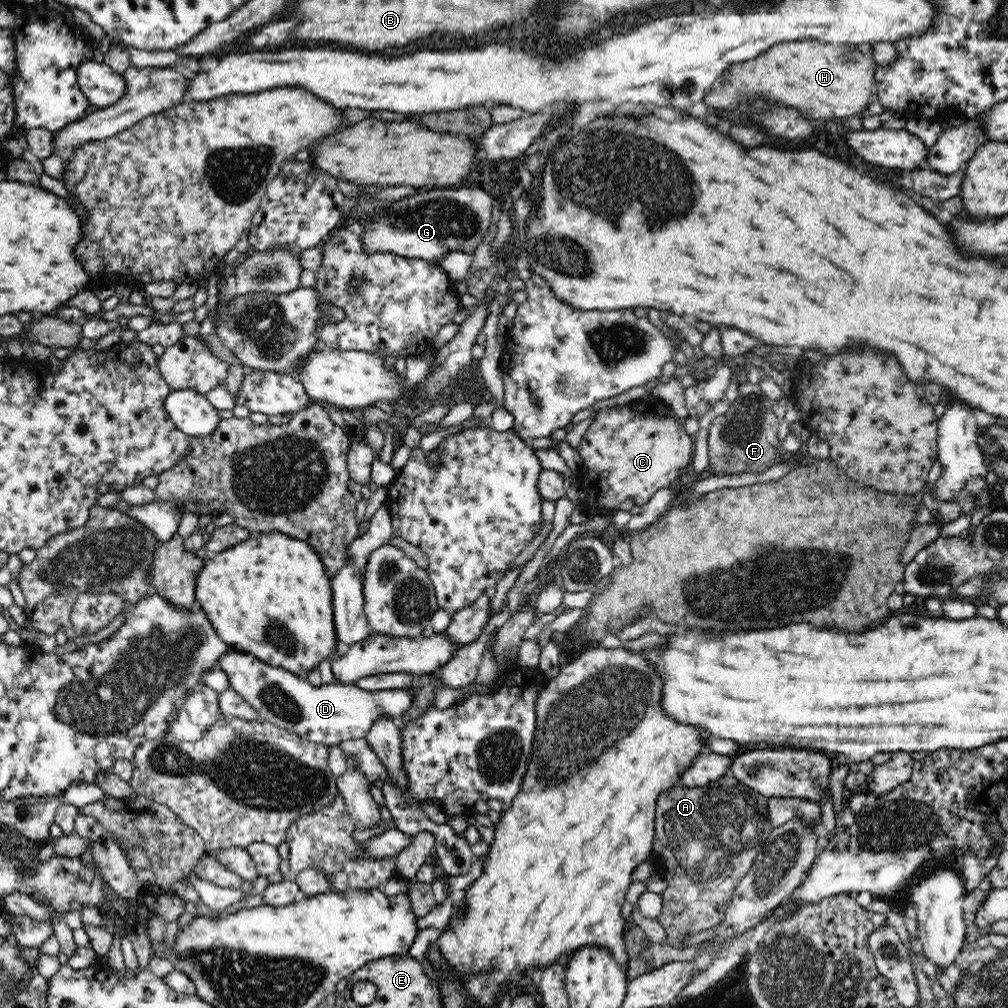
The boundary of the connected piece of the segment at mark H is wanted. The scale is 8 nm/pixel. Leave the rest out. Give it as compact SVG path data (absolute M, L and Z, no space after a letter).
M822 41L779 42L759 57L731 64L702 101L712 109L724 112L748 98L761 96L767 102L797 108L801 114L810 115L813 119L843 120L856 115L862 119L860 112L875 102L874 73L877 66L872 56L864 55L855 46L844 48Z

